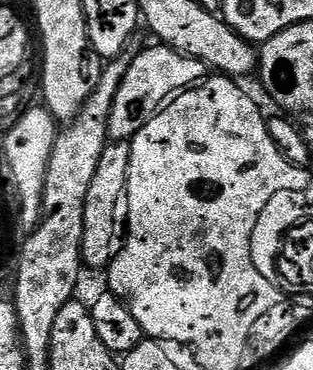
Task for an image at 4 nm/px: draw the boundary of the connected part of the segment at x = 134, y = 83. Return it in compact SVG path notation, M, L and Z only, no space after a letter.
M156 46L145 48L134 55L127 66L127 74L123 74L123 82L119 82L119 90L115 94L115 102L109 115L109 140L132 141L133 135L149 121L163 105L178 92L184 92L198 84L207 76L207 65L201 61L176 52L173 48Z

